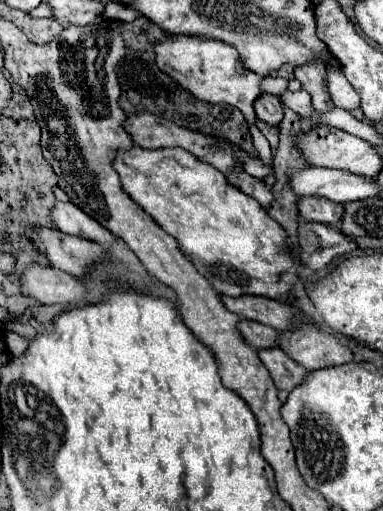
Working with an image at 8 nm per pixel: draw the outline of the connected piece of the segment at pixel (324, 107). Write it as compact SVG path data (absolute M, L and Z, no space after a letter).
M307 64L295 68L295 78L301 82L303 90L307 90L313 98L313 108L327 112L333 110L331 96L327 92L327 68L323 64Z

